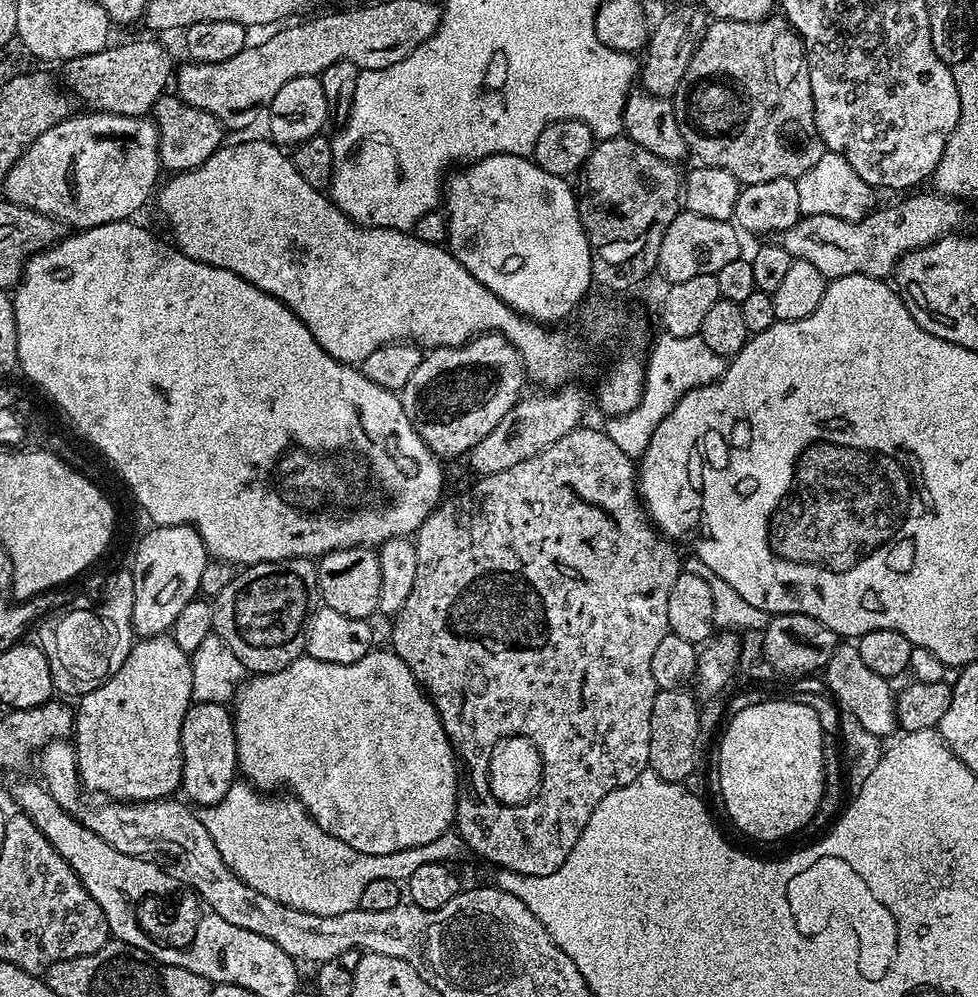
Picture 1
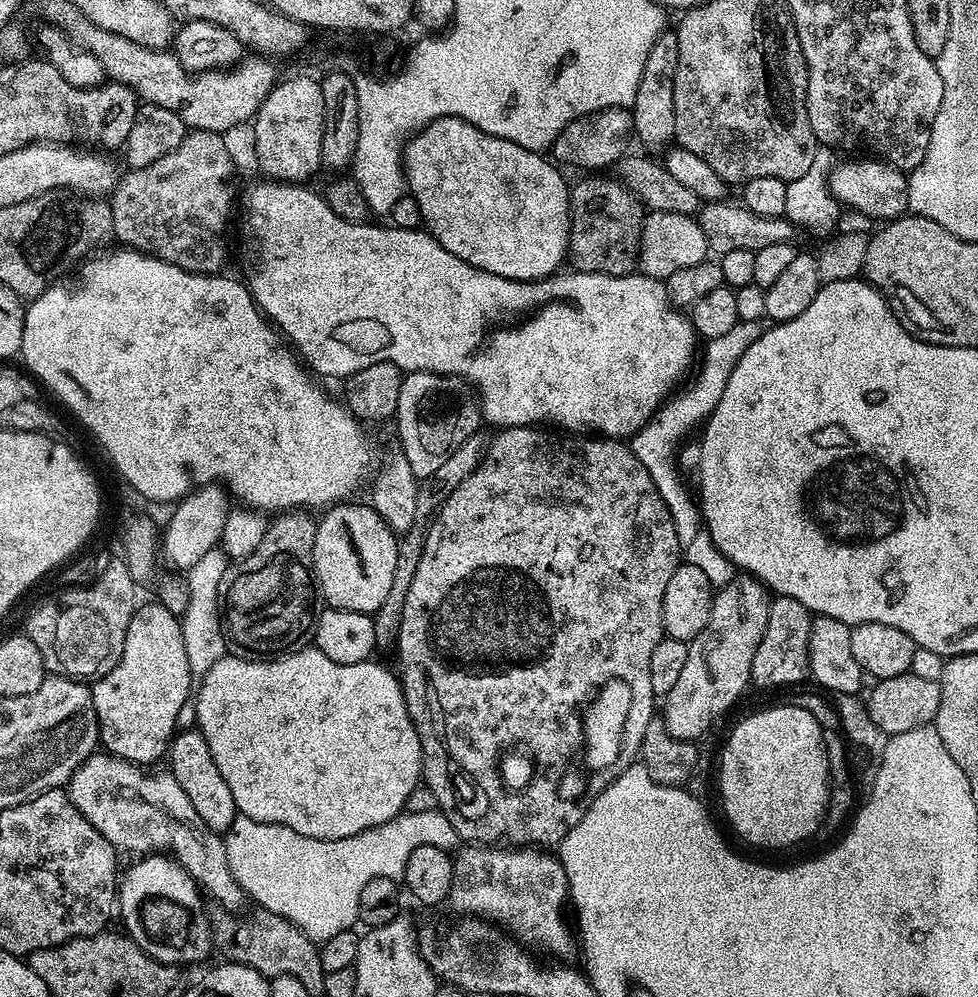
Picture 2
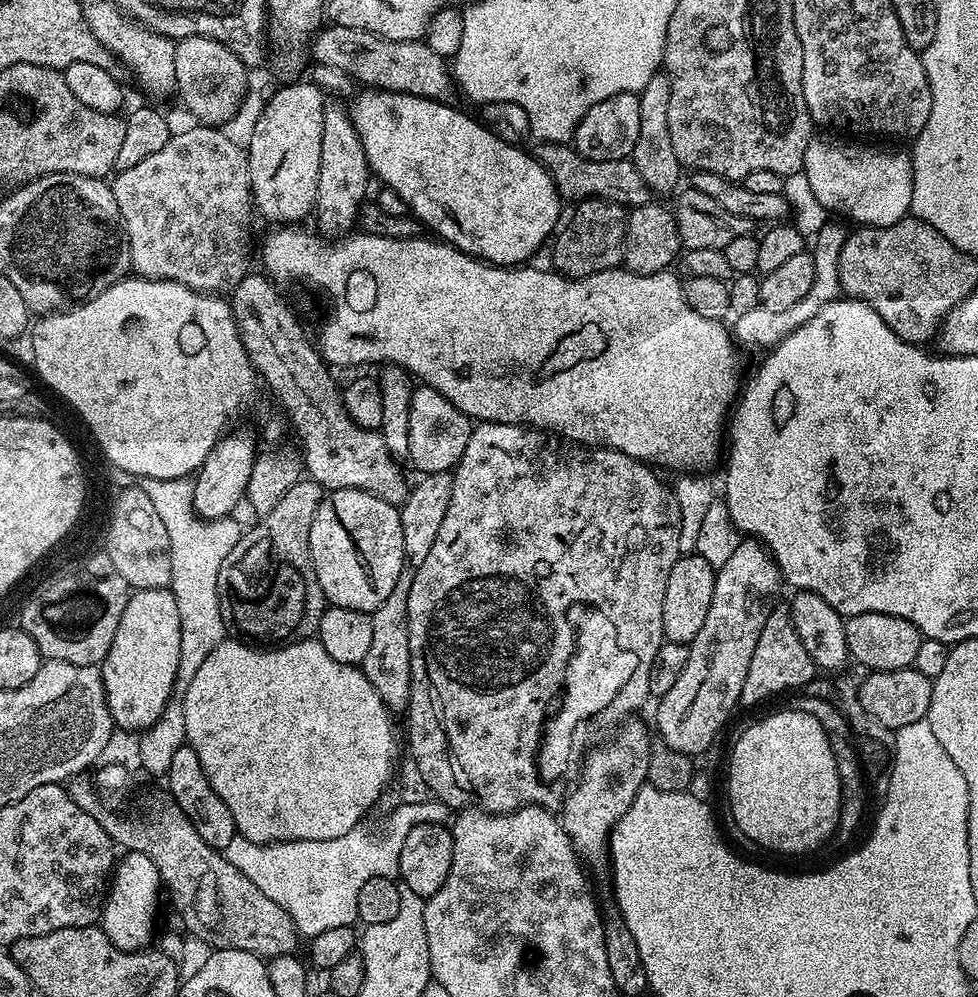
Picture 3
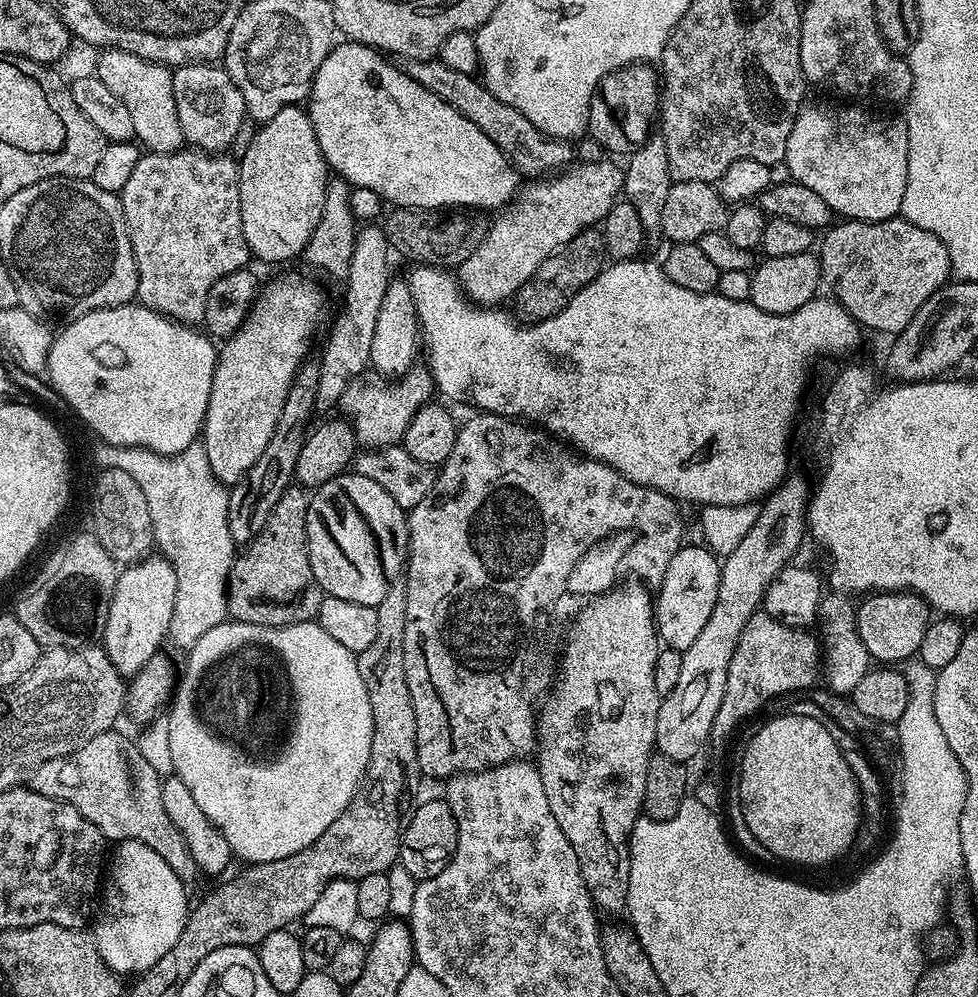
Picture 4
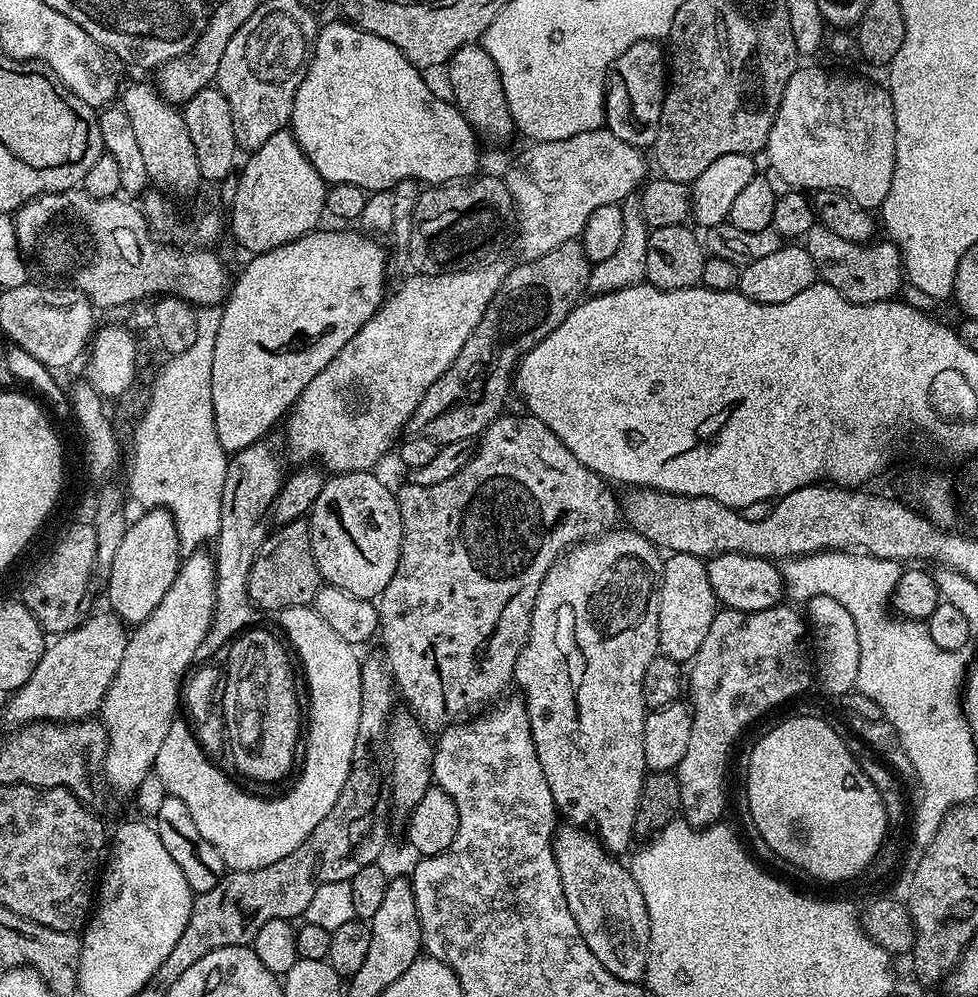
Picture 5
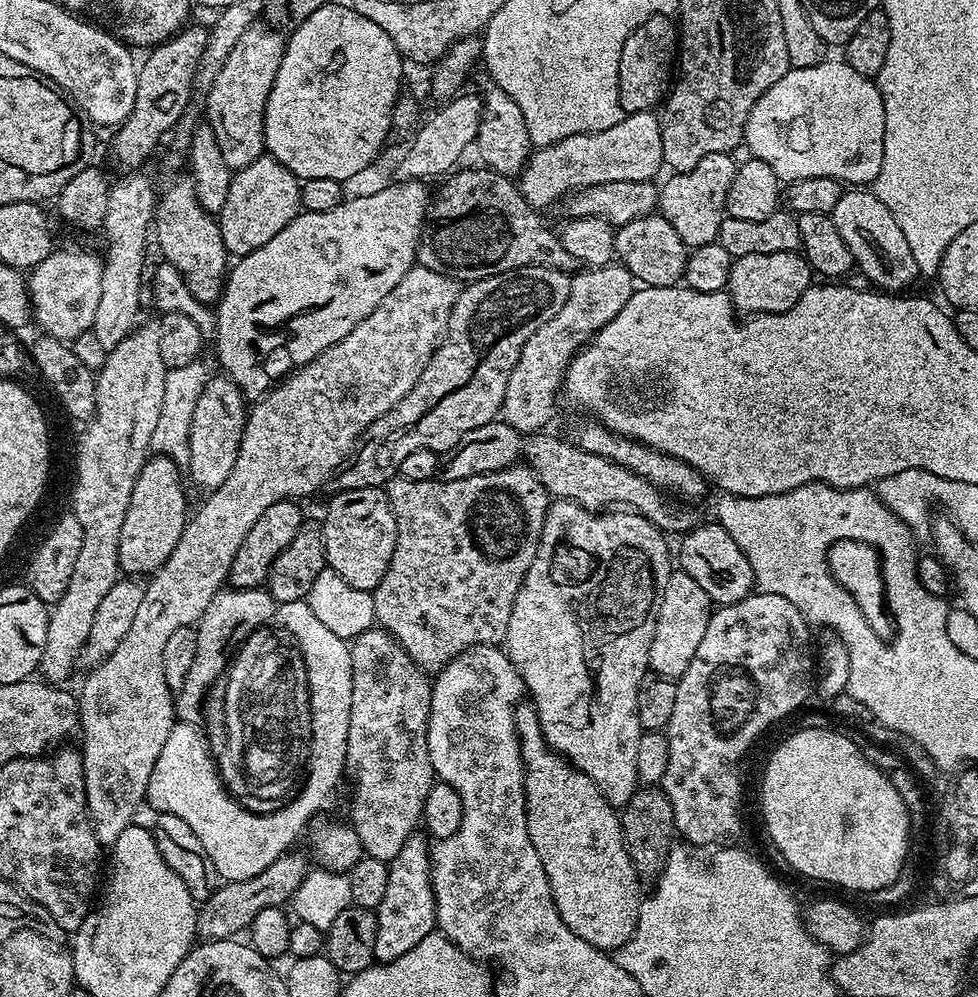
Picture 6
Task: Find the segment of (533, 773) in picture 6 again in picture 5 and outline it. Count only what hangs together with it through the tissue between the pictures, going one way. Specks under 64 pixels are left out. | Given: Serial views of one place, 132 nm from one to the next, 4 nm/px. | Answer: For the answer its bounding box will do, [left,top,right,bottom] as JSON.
[552,823,650,981]

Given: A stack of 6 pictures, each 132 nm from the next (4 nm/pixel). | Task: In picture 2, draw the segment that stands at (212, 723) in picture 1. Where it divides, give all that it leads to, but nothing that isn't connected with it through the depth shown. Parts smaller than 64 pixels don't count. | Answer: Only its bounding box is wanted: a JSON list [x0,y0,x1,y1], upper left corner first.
[166,730,238,834]

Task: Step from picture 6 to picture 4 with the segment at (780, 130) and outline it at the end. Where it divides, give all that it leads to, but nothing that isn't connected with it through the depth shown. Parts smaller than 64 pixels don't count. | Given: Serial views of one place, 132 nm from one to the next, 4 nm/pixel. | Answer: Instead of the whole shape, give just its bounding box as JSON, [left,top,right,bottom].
[783,104,910,220]

